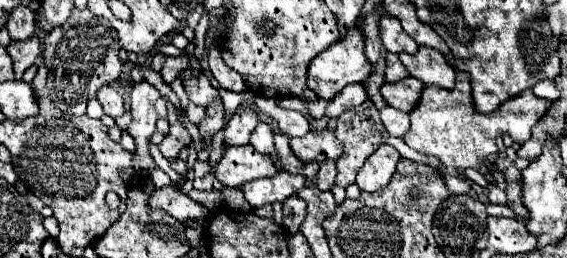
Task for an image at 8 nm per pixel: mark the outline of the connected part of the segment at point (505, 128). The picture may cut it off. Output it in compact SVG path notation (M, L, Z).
M456 73L456 85L454 89L442 89L434 85L424 85L422 95L418 99L418 105L410 111L410 131L402 137L404 143L408 143L418 153L434 155L444 165L444 171L440 177L446 183L446 189L450 195L462 195L468 193L472 187L472 181L464 175L464 169L484 169L482 161L484 157L480 153L496 153L496 137L508 133L514 141L524 143L530 139L530 129L534 123L546 113L550 103L546 99L534 97L534 93L528 89L526 93L508 99L506 103L498 105L488 115L476 113L472 107L472 87L470 87L470 75L468 73Z

